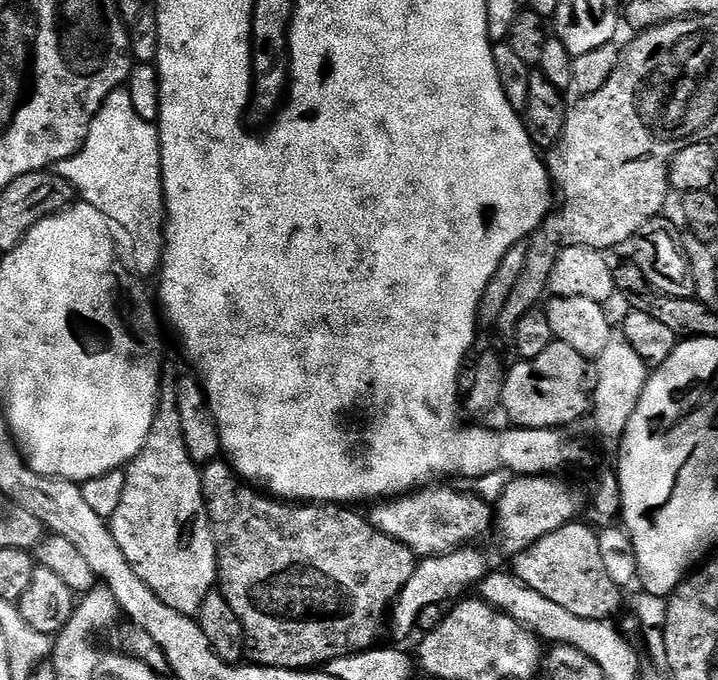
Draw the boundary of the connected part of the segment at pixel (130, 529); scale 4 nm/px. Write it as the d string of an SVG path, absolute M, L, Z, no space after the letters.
M165 371L160 377L160 401L154 414L154 426L142 446L142 450L128 463L122 472L120 493L122 502L110 518L114 542L126 554L126 562L134 566L134 574L158 594L166 606L182 614L195 617L208 593L217 587L216 543L212 537L212 527L208 521L206 502L202 498L200 468L192 463L182 438L182 418L178 418L177 373Z

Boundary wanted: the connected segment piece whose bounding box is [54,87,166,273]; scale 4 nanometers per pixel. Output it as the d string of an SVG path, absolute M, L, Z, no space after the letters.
M122 87L98 110L94 122L90 125L90 134L80 151L74 153L69 160L54 165L57 176L70 182L75 195L81 201L98 210L117 229L120 228L132 239L132 268L136 272L155 273L160 266L160 257L164 254L164 183L162 182L162 166L160 165L160 129L155 123L141 118L138 110L134 110L134 102L130 102L127 87Z

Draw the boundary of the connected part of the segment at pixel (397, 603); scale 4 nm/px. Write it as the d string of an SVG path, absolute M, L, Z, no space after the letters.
M465 546L455 548L453 552L447 552L441 556L423 557L417 563L414 574L410 574L410 580L402 586L402 590L392 602L390 624L392 620L393 634L400 640L406 639L411 632L414 632L418 614L422 614L422 610L426 610L426 606L444 604L463 597L466 588L471 584L472 587L479 585L480 581L493 571L493 568L491 558L480 549L480 546Z

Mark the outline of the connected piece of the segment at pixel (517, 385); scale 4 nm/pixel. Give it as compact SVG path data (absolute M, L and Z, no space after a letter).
M553 339L542 354L533 360L520 360L504 373L502 412L513 420L520 430L533 428L567 429L567 424L589 415L592 407L593 381L590 379L590 364L582 354L566 343Z

